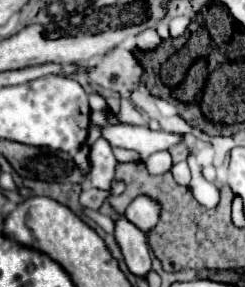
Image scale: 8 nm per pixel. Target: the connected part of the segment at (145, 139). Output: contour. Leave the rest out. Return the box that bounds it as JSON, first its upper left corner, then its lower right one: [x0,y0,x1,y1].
[101,125,183,161]

